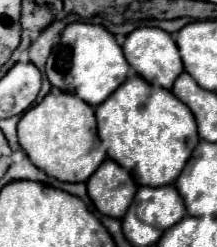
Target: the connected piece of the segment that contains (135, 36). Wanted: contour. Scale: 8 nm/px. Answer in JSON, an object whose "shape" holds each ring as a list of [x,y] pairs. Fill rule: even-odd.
{"shape":[[[141,27],[141,29],[135,29],[133,33],[129,33],[123,43],[123,53],[125,53],[125,59],[131,65],[131,69],[155,87],[171,89],[175,79],[183,73],[183,63],[179,57],[179,49],[173,41],[173,35],[169,35],[157,27]]]}

